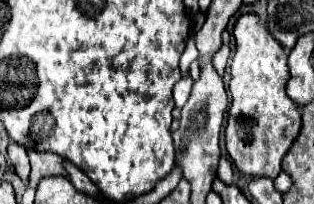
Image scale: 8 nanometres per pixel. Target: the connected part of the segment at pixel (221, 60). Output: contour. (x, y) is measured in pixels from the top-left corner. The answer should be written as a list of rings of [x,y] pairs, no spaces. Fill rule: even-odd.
[[[223,45],[217,55],[215,55],[215,69],[219,75],[223,75],[225,71],[225,65],[227,65],[227,59],[229,59],[229,45]]]

